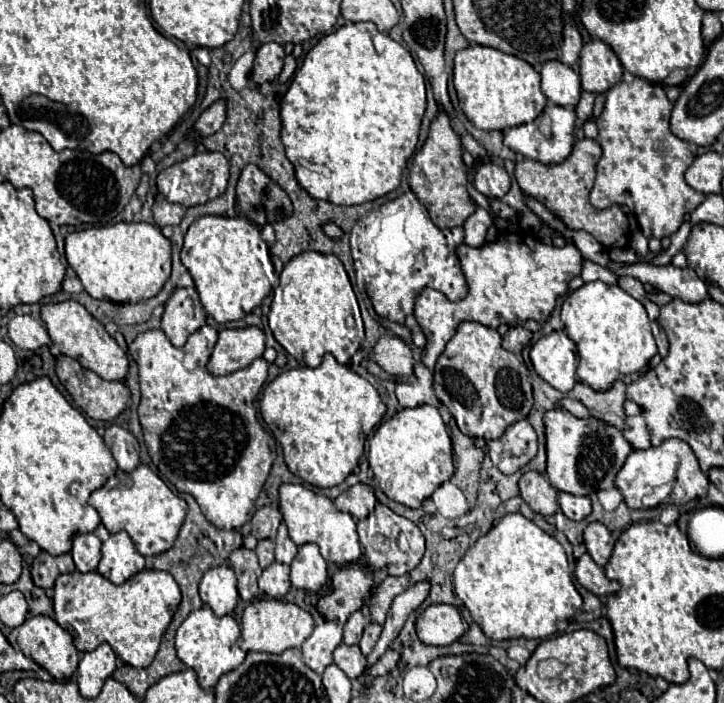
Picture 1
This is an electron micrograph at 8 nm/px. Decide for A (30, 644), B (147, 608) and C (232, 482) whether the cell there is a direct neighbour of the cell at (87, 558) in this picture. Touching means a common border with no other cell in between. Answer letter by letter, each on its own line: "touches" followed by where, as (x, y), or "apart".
A: apart
B: touches (85, 572)
C: apart

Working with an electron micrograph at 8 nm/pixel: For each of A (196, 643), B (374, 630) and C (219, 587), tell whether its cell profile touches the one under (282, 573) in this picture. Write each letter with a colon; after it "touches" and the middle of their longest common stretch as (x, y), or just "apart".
A: apart
B: apart
C: apart

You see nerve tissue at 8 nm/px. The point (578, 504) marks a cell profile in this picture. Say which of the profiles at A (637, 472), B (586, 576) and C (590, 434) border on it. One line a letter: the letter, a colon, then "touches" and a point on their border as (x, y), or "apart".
A: apart
B: apart
C: touches (576, 494)

